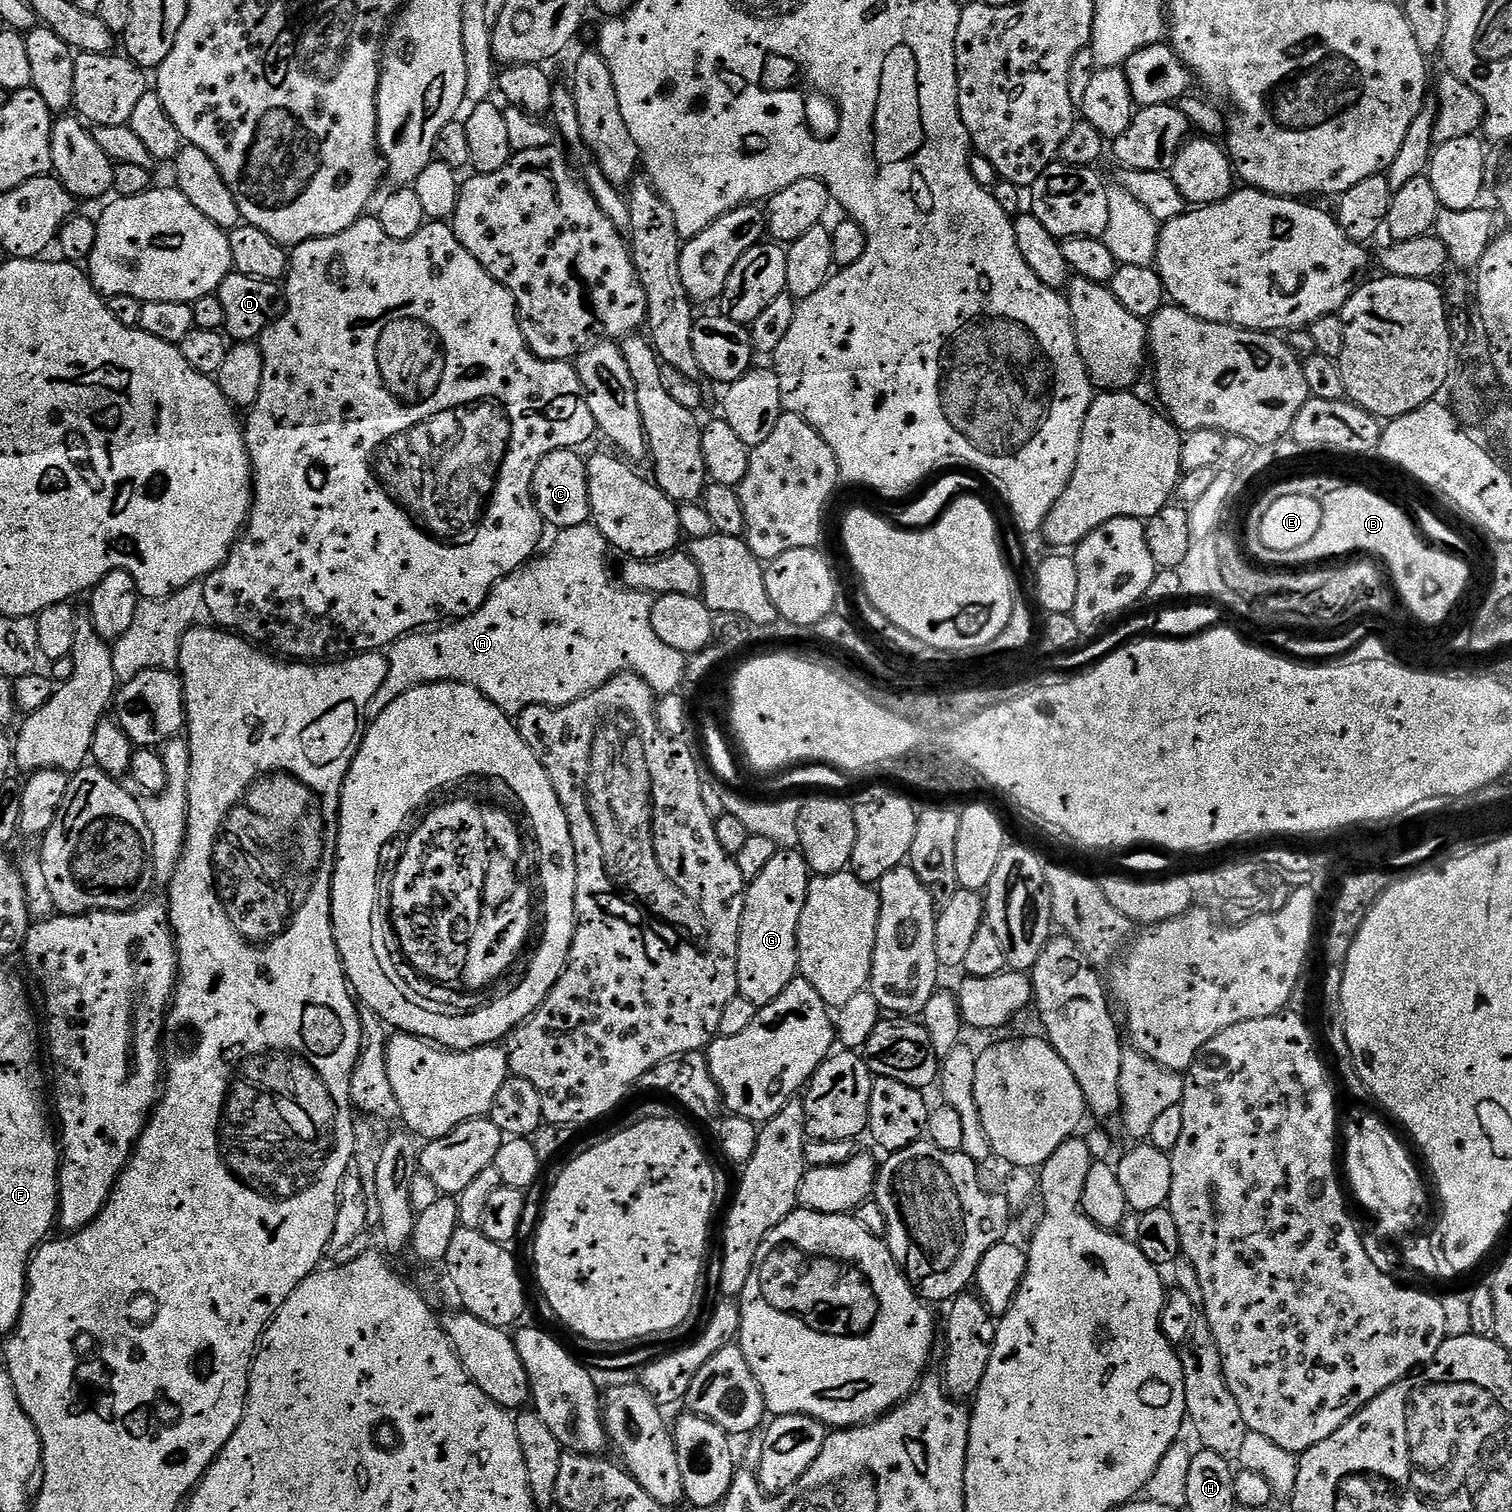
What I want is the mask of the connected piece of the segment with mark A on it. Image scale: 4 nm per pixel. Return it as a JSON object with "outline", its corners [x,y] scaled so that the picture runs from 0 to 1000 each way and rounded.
{"outline":[[[391,345],[368,351],[367,354],[368,358],[366,358],[362,368],[358,368],[359,367],[358,367],[345,376],[343,378],[339,378],[334,384],[330,384],[325,388],[325,392],[321,396],[321,398],[313,407],[308,407],[306,410],[294,412],[288,417],[276,417],[268,421],[267,423],[261,423],[255,431],[257,435],[255,451],[253,451],[253,454],[250,455],[250,459],[247,459],[247,462],[245,462],[243,476],[249,476],[250,472],[253,472],[253,470],[255,470],[255,467],[258,467],[258,464],[261,464],[261,462],[269,459],[269,456],[275,455],[278,452],[289,452],[293,450],[313,454],[319,460],[324,462],[324,464],[327,464],[327,467],[329,467],[335,473],[339,475],[343,474],[344,470],[347,468],[350,468],[354,466],[360,466],[362,468],[374,467],[377,464],[396,456],[401,450],[405,450],[407,447],[410,447],[412,444],[419,444],[421,446],[426,448],[426,450],[431,454],[431,457],[434,458],[435,461],[437,462],[444,458],[449,458],[451,455],[450,452],[452,451],[452,448],[454,449],[456,435],[453,434],[452,431],[440,427],[438,425],[438,422],[435,422],[435,419],[433,419],[433,414],[430,414],[432,395],[427,392],[421,392],[420,389],[411,388],[409,386],[407,387],[405,384],[405,378],[402,376],[401,372],[399,371],[402,368],[402,365],[403,366],[402,356]]]}

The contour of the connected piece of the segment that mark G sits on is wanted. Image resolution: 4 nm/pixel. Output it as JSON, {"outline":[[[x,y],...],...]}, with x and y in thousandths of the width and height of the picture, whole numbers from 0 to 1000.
{"outline":[[[526,561],[515,562],[512,568],[507,571],[495,585],[492,591],[492,601],[488,618],[488,658],[493,663],[499,663],[501,667],[506,667],[522,649],[526,648],[529,640],[529,629],[526,627],[528,610],[530,607],[530,599],[533,599],[536,575],[533,567]]]}

